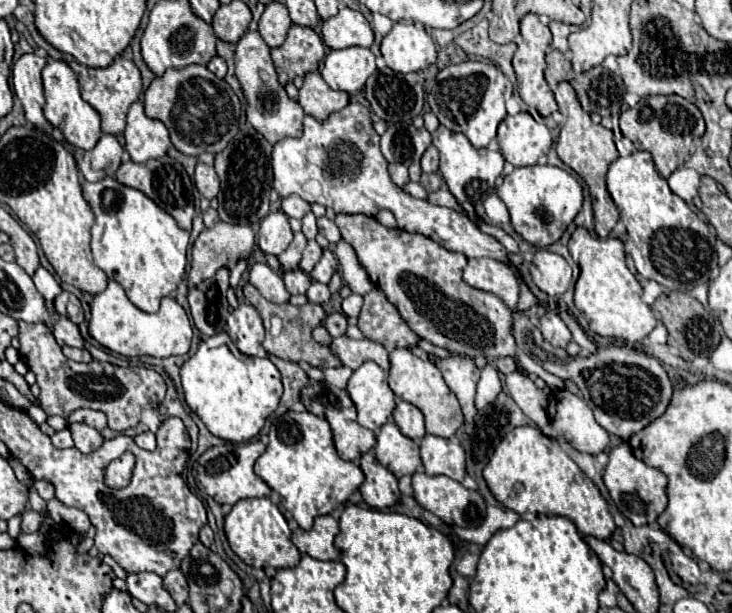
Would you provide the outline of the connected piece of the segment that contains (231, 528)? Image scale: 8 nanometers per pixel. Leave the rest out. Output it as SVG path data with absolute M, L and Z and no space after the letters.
M268 497L238 501L232 507L232 511L226 515L224 531L226 531L232 551L246 565L260 567L260 569L264 569L264 567L282 569L282 567L294 567L300 561L300 551L290 541L288 523L286 523L284 515L280 513L280 509Z

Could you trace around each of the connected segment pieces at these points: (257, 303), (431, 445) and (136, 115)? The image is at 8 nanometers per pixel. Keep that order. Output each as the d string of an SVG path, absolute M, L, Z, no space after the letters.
M246 283L244 285L244 297L248 299L248 303L252 303L256 309L258 309L258 313L260 313L260 317L264 319L264 325L266 325L266 331L270 331L270 317L274 317L274 315L278 315L280 319L282 319L282 323L284 323L284 329L282 329L282 333L278 335L278 337L272 337L270 333L266 333L266 339L264 339L264 349L270 353L270 355L276 355L276 357L280 357L280 359L288 359L288 361L294 361L294 363L308 363L308 365L312 365L312 367L320 367L320 369L326 369L326 367L340 367L342 363L340 363L340 359L330 351L330 347L324 347L324 345L320 345L320 343L316 343L314 339L312 339L312 329L316 327L316 325L320 325L322 323L322 319L324 319L324 309L320 307L320 305L314 305L314 303L306 303L306 305L302 305L302 307L294 307L294 305L290 305L290 303L284 303L284 305L276 305L276 303L270 303L268 299L264 299L262 295L260 295L260 291L254 287L254 285L250 285L250 283Z
M426 435L420 445L420 457L426 475L446 475L454 481L466 477L466 457L458 441Z
M136 101L126 119L126 151L134 163L146 163L154 157L164 157L170 149L170 135L162 121L150 119L144 113L142 101Z

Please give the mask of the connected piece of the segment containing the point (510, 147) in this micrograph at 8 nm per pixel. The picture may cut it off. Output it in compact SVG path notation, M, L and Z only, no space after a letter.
M530 113L506 117L498 127L498 143L504 159L514 167L536 165L540 155L552 147L552 137L546 125L536 123Z

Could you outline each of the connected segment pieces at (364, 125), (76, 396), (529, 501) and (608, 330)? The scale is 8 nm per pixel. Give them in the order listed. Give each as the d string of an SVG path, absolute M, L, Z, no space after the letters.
M348 103L344 109L332 113L326 121L316 121L306 115L302 137L288 137L274 145L274 189L280 193L280 197L300 195L308 203L320 203L336 213L362 213L376 217L382 209L388 209L394 213L402 231L426 235L444 249L460 251L466 257L492 257L502 263L510 263L506 249L494 237L480 233L470 217L432 205L426 199L416 199L398 187L390 179L388 161L382 157L378 141L380 135L372 127L372 115L368 107L360 103Z
M20 321L20 355L26 361L28 369L36 375L36 383L40 387L40 407L52 417L62 415L70 417L72 411L80 407L100 409L108 417L108 425L114 431L124 431L134 427L140 421L142 409L158 407L164 393L166 383L160 373L148 367L116 367L110 363L76 363L62 353L62 347L54 341L54 333L50 333L48 325L42 323L26 323Z
M538 427L512 429L500 441L488 465L484 467L484 479L492 495L504 507L520 515L526 511L533 514L564 515L576 523L582 535L592 535L598 539L608 539L616 529L598 487L564 453L560 443L546 437Z
M620 211L619 220L608 233L608 237L599 237L595 230L594 233L590 233L584 227L578 227L572 234L568 247L573 260L580 267L574 288L574 303L586 317L590 331L602 337L624 339L628 343L642 341L650 333L643 351L664 364L665 353L670 348L667 343L668 332L661 321L656 325L654 311L642 301L643 286L639 281L650 280L652 275L656 275L656 269L644 261L640 247L630 239L626 225L620 219Z

